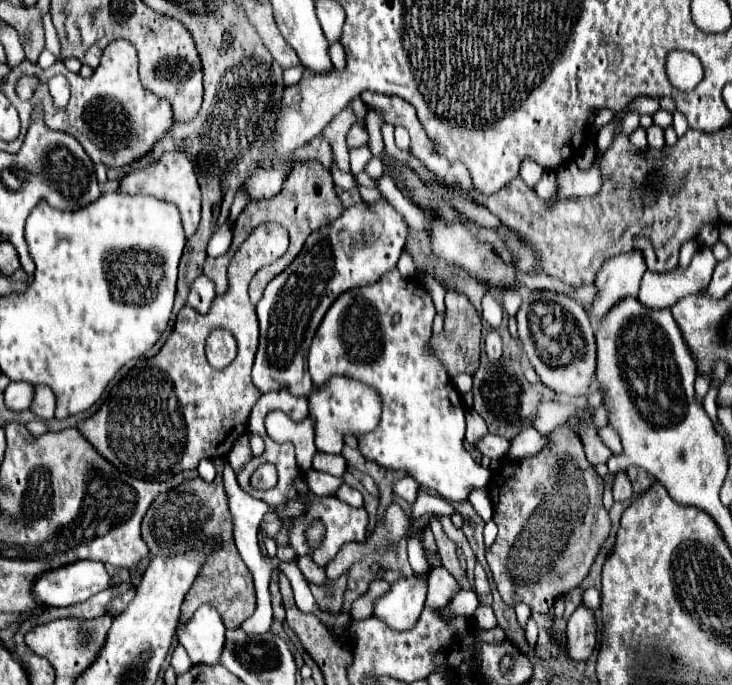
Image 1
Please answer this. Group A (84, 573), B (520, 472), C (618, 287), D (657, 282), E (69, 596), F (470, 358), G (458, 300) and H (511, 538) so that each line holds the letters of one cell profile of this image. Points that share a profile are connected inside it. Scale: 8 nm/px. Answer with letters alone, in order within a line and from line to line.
A E
B H
C
D
F G

